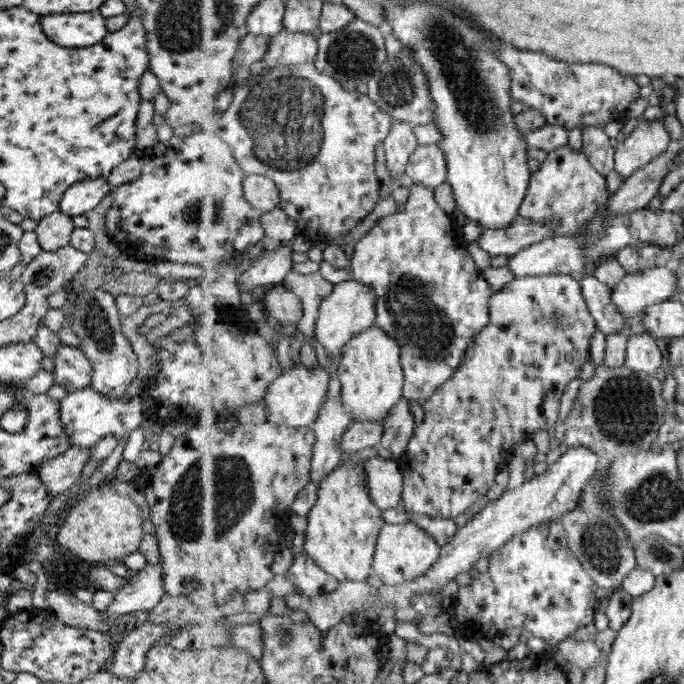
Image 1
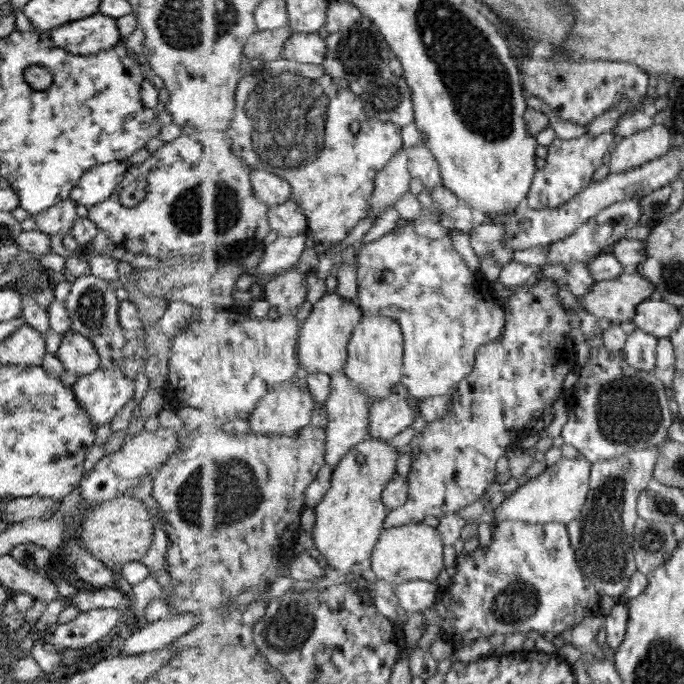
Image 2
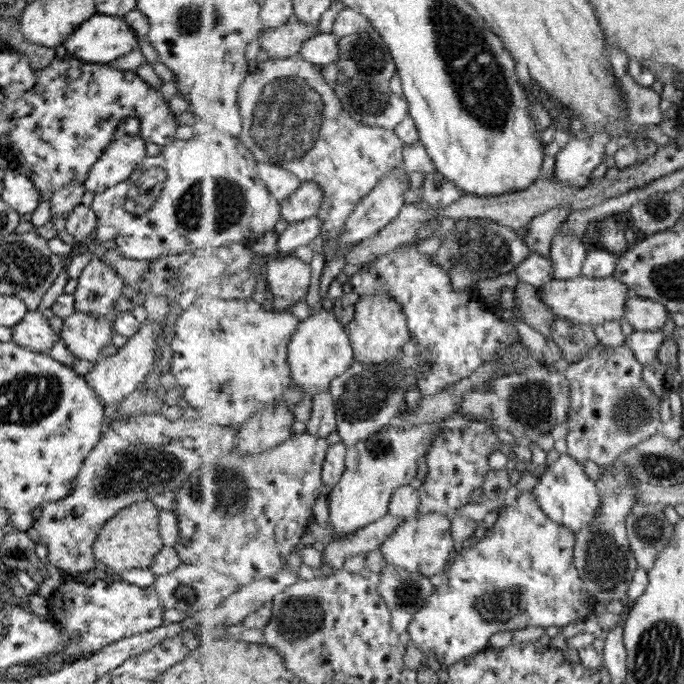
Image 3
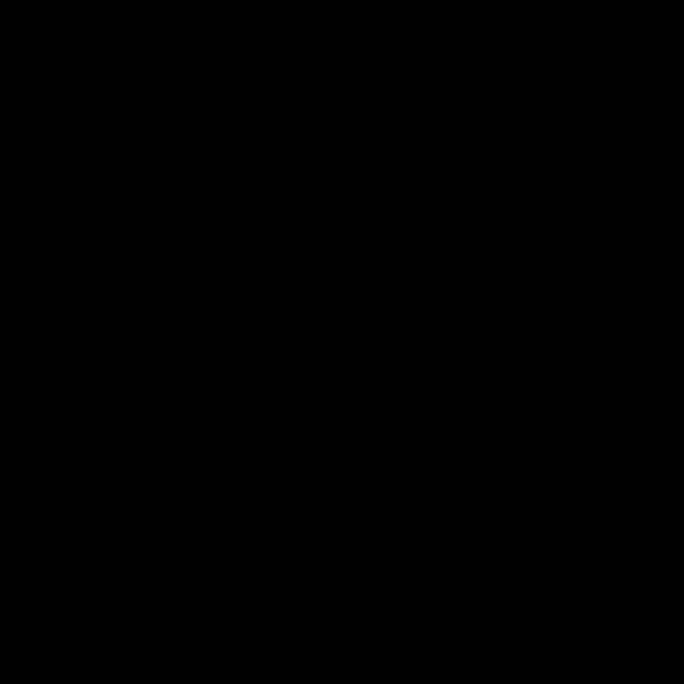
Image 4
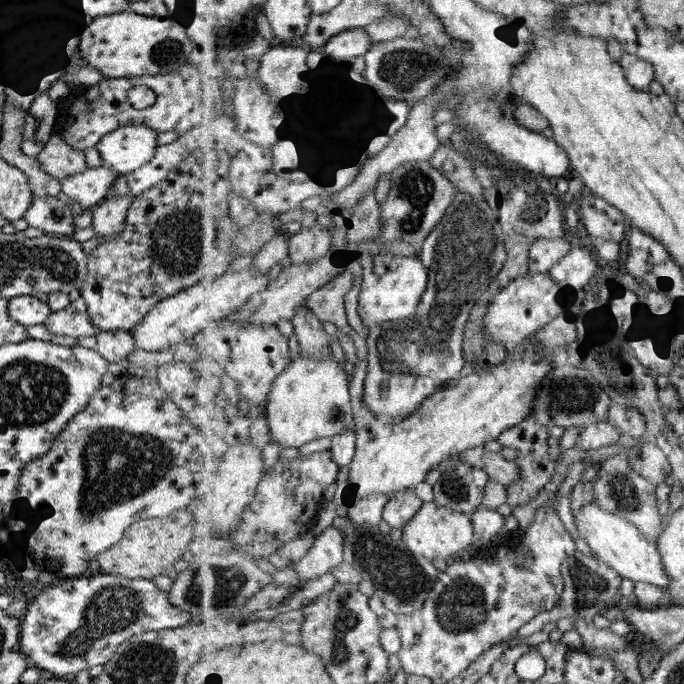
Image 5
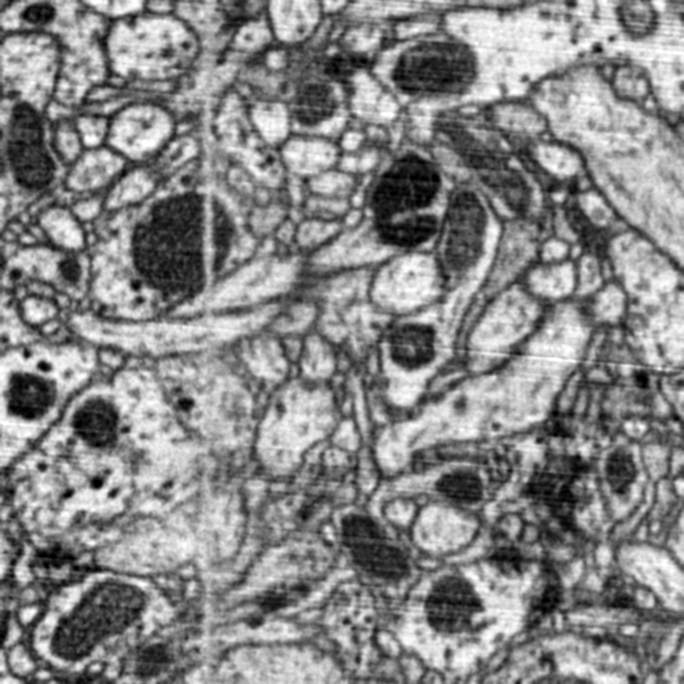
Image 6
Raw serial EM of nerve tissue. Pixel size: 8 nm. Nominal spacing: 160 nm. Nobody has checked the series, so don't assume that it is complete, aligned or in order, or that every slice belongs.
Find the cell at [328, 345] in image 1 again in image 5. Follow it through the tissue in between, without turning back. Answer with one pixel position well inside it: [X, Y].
[311, 400]

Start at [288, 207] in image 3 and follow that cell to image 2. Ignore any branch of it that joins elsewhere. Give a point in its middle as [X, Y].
[287, 220]

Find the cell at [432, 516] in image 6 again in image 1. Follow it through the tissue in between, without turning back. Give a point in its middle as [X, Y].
[404, 552]

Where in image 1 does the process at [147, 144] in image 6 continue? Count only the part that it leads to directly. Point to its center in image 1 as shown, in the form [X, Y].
[80, 198]

